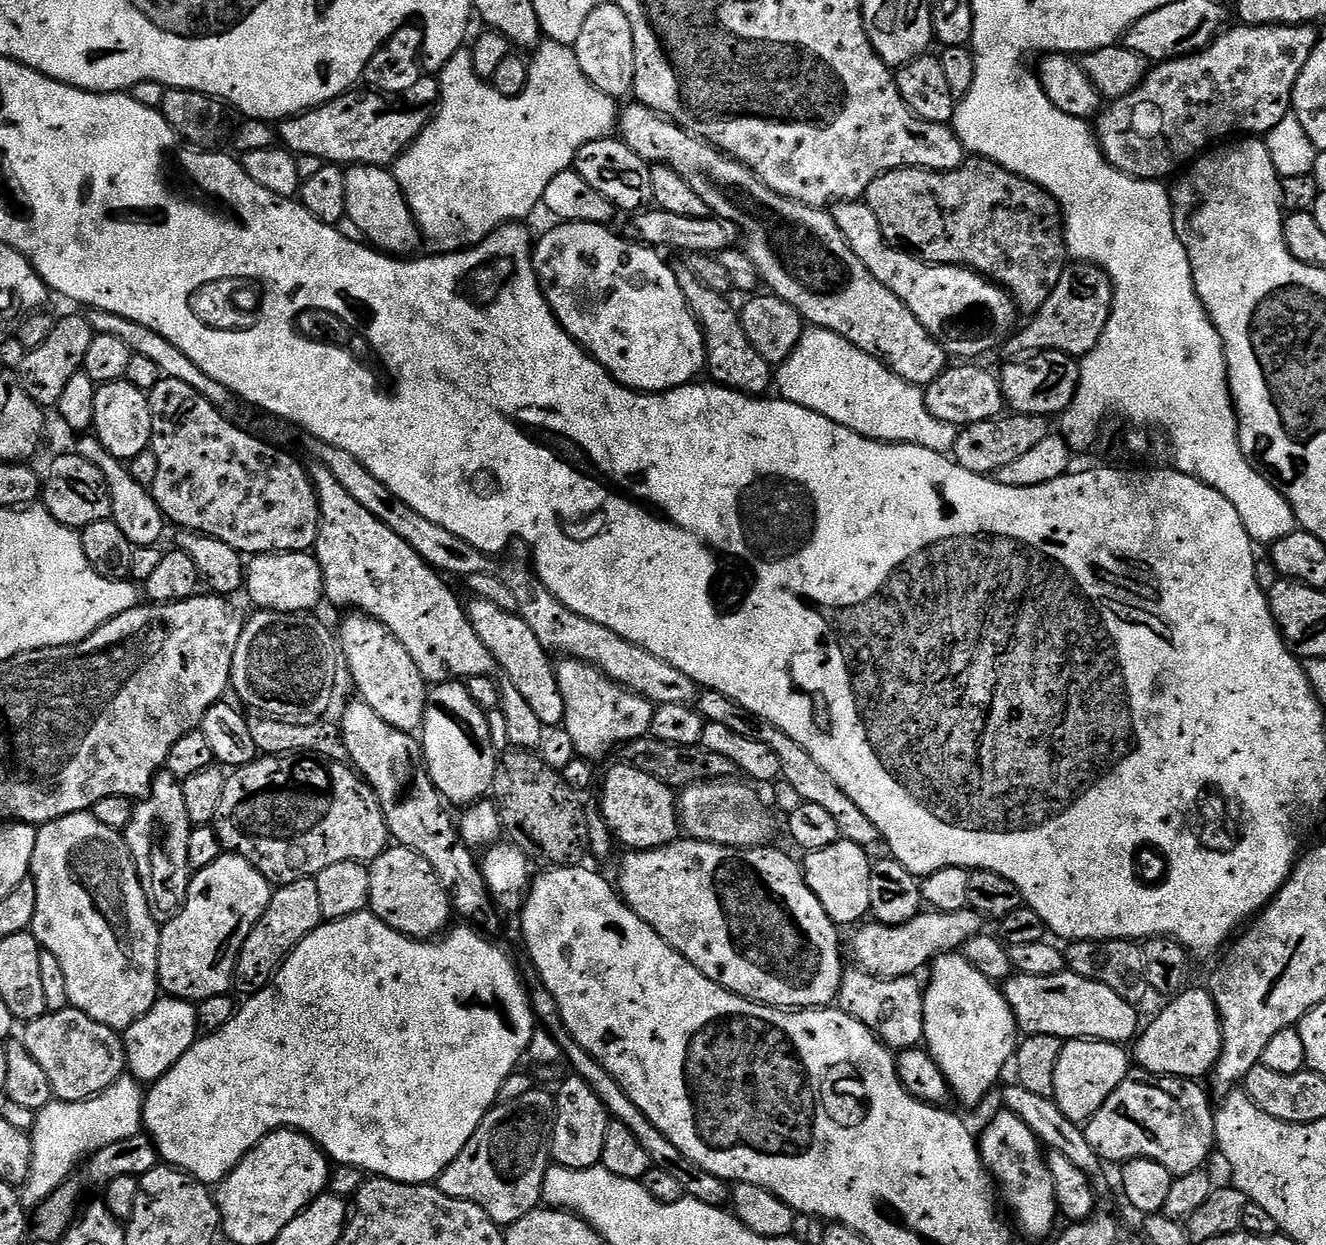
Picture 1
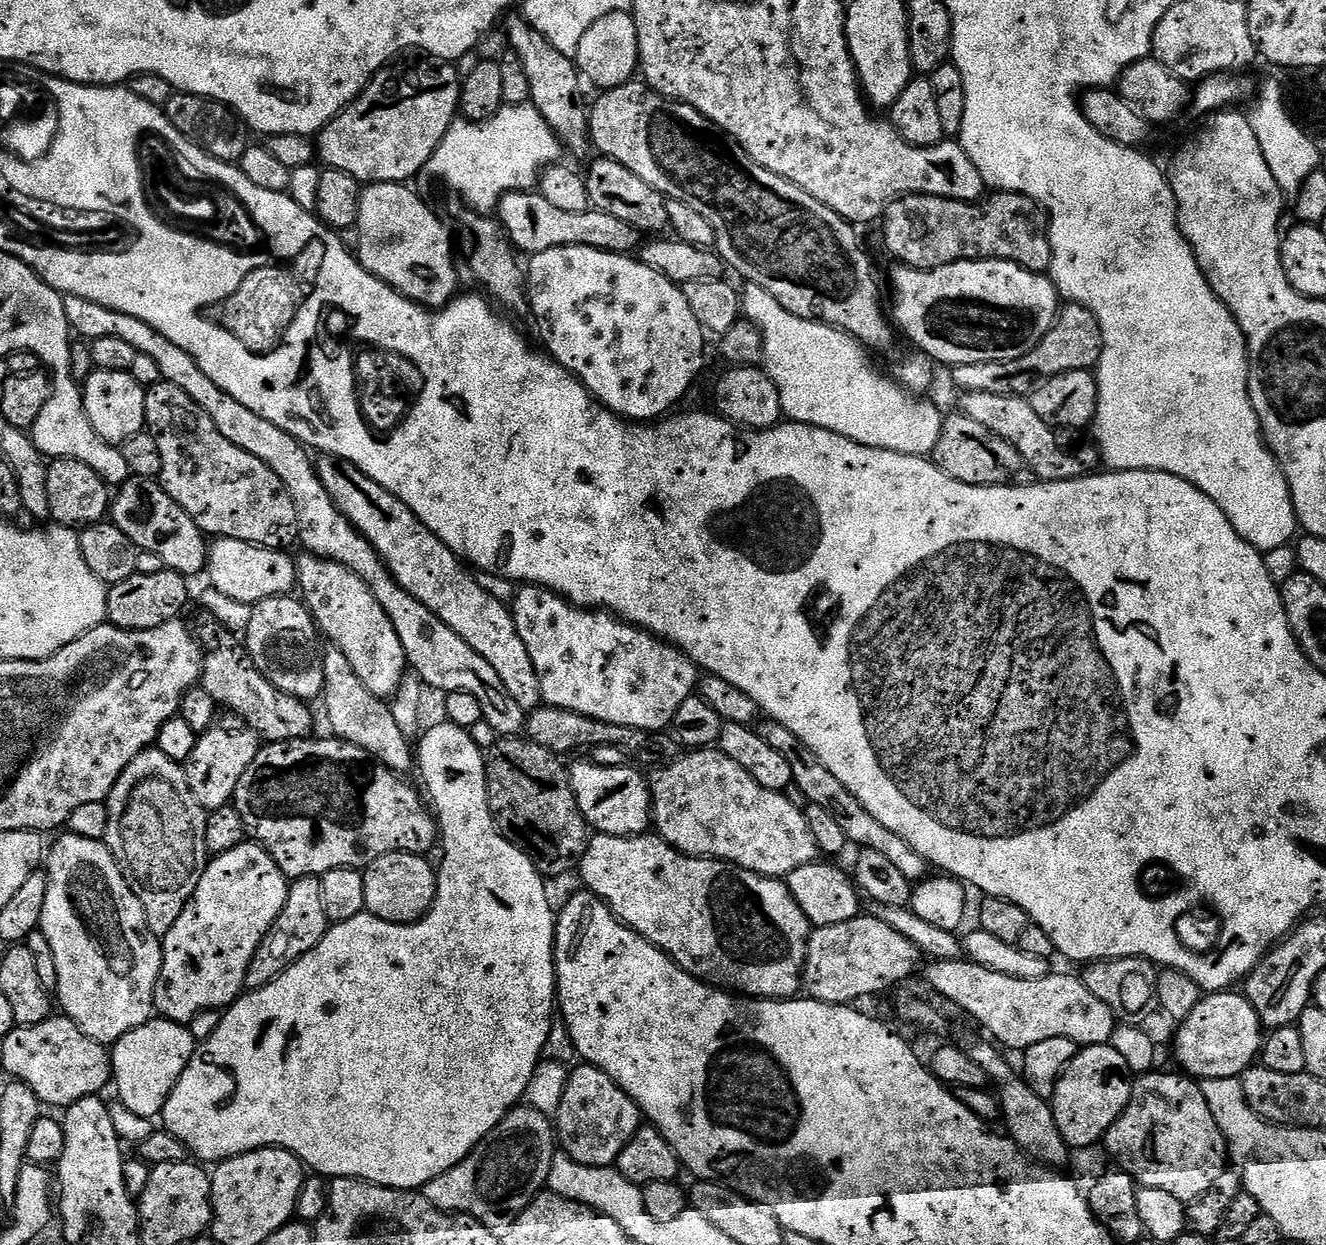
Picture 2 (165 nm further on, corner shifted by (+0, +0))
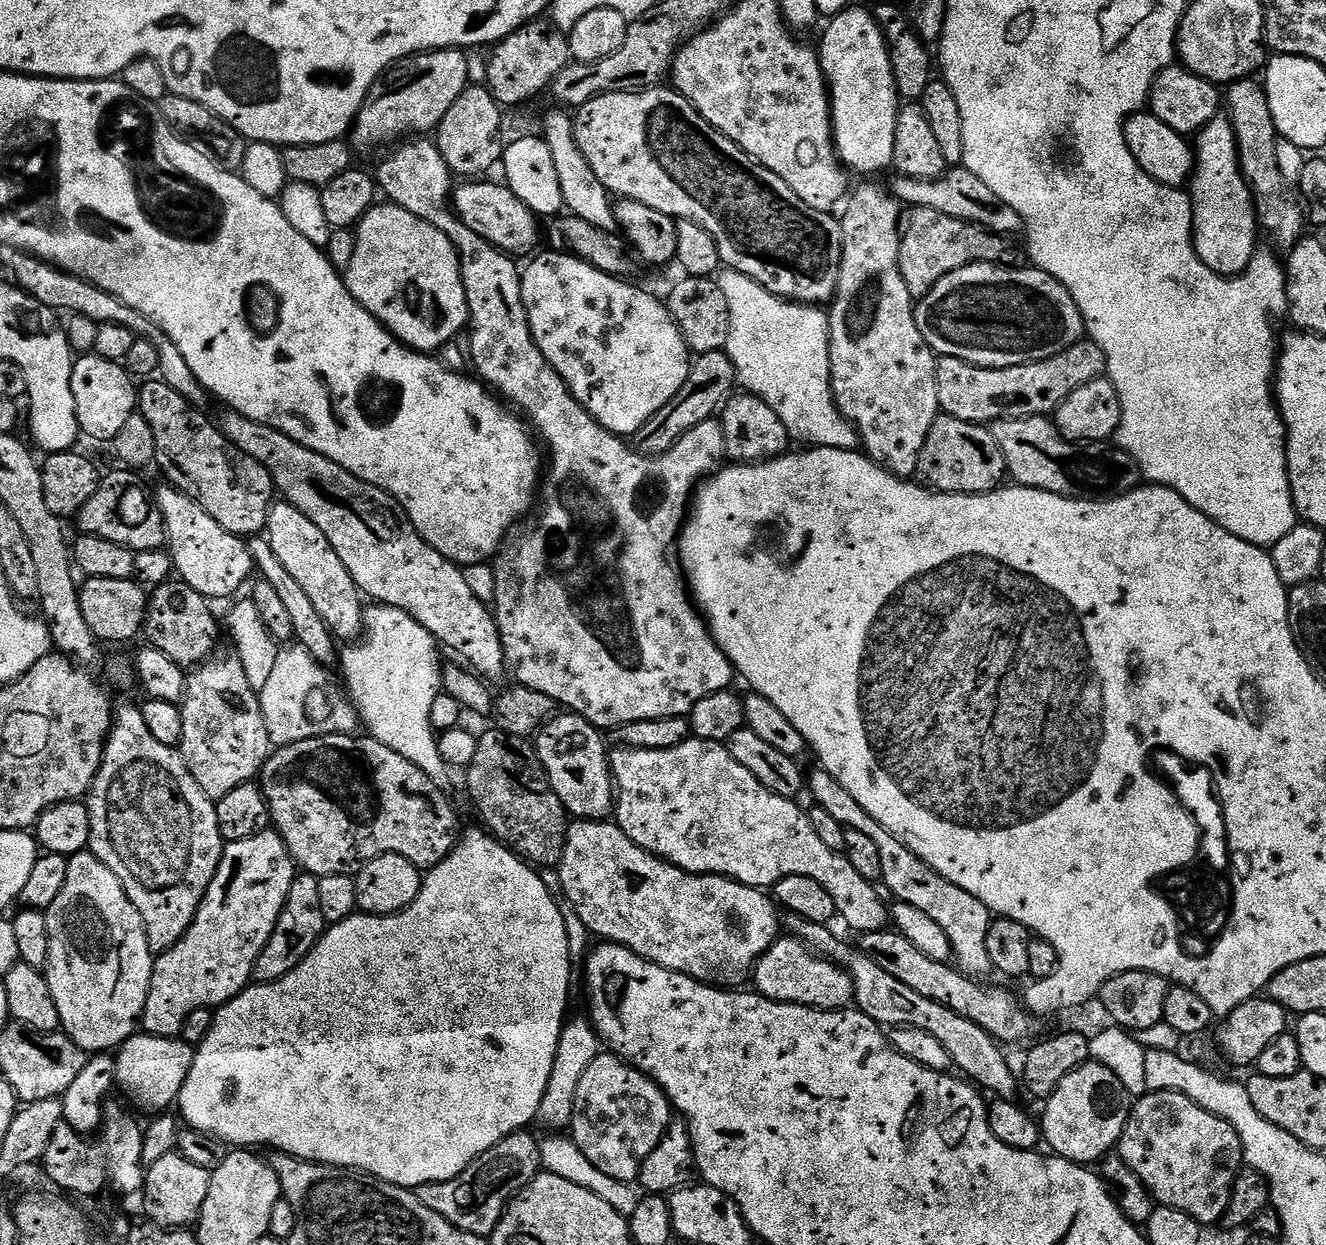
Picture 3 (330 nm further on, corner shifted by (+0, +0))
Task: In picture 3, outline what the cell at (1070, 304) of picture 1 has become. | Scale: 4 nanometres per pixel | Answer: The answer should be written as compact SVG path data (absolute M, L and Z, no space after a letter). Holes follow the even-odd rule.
M1091 338L1079 340L1062 354L1054 354L1054 358L1009 368L980 368L953 356L942 356L936 361L938 402L943 415L985 426L1007 416L1051 417L1074 390L1101 379L1107 370L1106 354Z

